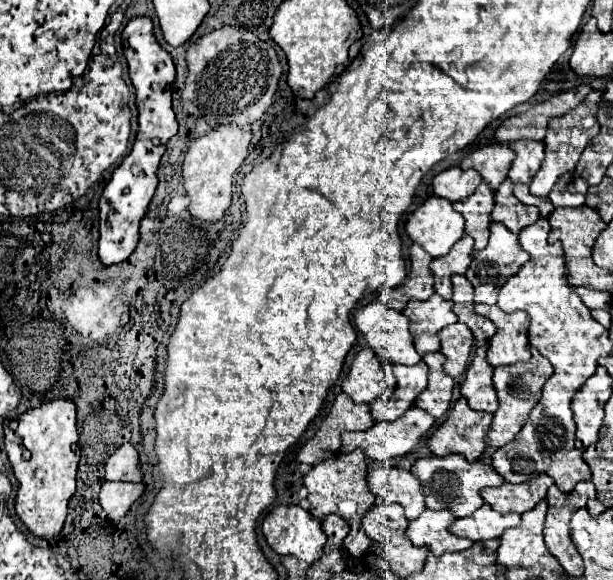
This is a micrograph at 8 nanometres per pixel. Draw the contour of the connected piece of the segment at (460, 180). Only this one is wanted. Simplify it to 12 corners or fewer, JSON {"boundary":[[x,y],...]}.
{"boundary":[[450,167],[434,177],[434,195],[454,203],[470,197],[482,177]]}

